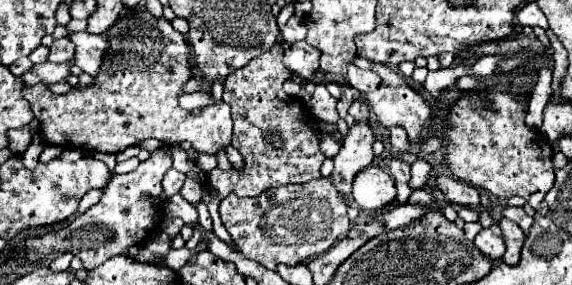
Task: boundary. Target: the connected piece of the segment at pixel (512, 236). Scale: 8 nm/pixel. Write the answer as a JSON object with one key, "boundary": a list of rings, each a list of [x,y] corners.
{"boundary":[[[501,218],[499,226],[503,230],[505,244],[507,244],[507,252],[503,256],[503,262],[505,264],[517,264],[519,256],[521,256],[521,246],[525,242],[525,234],[523,234],[523,230],[515,222],[511,222],[507,218]]]}

